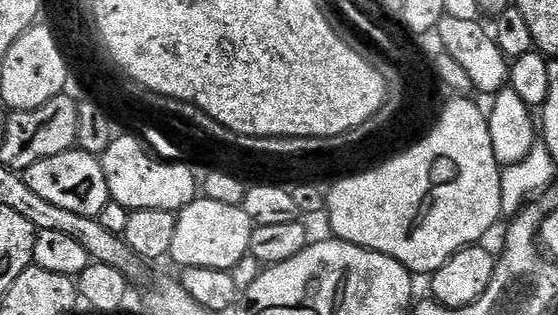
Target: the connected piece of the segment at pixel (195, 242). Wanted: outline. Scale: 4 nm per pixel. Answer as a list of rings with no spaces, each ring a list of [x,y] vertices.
[[[196,197],[188,207],[183,208],[177,215],[177,229],[173,229],[173,243],[171,245],[170,262],[179,263],[180,268],[200,267],[201,269],[217,269],[231,271],[241,257],[249,253],[249,237],[253,224],[249,221],[249,213],[245,213],[242,206],[221,205],[221,201]]]

